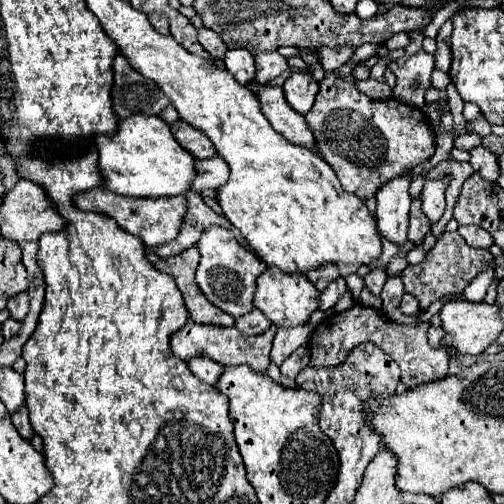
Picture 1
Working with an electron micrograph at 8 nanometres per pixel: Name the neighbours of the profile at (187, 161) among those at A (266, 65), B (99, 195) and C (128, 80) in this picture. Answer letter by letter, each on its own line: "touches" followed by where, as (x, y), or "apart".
A: apart
B: touches (141, 197)
C: touches (138, 114)

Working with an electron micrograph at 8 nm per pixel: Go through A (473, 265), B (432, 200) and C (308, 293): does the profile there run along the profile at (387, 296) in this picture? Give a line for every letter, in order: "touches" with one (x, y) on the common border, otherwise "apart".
A: touches (402, 283)
B: apart
C: apart

